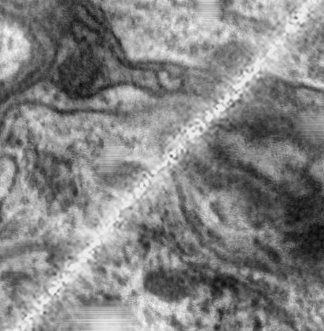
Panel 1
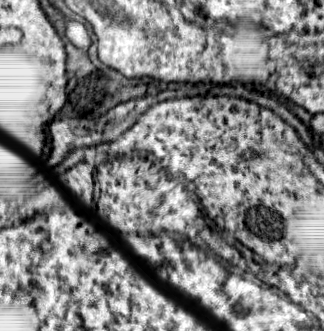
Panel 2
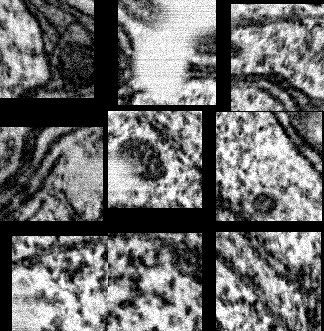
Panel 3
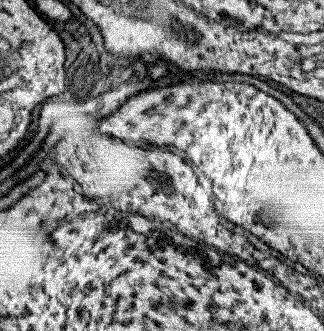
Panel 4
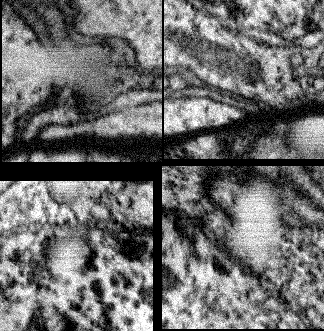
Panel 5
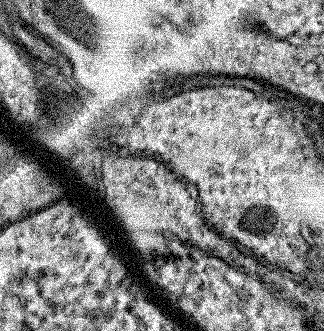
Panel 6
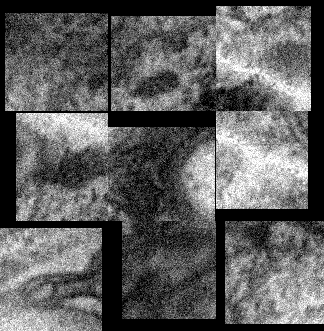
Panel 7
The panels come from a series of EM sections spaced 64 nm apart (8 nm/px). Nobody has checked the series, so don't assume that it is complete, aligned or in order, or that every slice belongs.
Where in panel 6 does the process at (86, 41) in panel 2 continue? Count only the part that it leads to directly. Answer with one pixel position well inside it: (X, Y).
(43, 51)

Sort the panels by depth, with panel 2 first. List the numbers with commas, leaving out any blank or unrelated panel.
2, 6, 4, 3, 5, 7, 1

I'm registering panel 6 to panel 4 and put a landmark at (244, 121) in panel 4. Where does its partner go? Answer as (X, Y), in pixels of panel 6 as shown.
(228, 132)

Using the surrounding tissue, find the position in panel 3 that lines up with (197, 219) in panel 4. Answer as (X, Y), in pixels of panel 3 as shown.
(180, 192)

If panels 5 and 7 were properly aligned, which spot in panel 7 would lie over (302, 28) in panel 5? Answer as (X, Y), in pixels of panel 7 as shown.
(242, 13)

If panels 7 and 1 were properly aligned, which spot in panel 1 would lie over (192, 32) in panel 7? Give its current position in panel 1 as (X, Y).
(134, 225)

